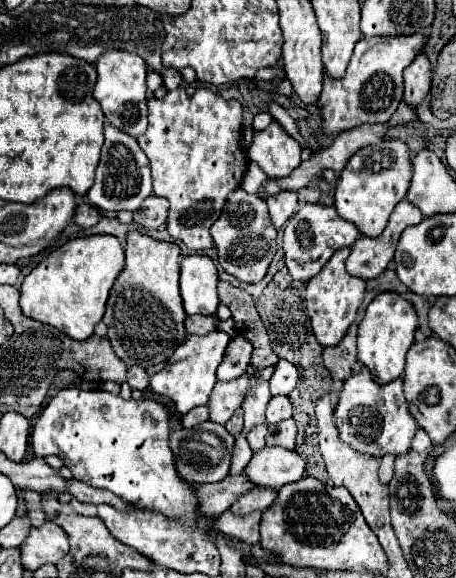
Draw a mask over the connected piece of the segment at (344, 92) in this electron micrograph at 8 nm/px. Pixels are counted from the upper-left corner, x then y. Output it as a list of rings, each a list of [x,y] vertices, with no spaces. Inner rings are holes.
[[[414,33],[408,37],[362,37],[354,47],[354,55],[350,59],[346,77],[330,79],[328,75],[324,75],[324,89],[318,101],[318,109],[324,117],[324,133],[346,131],[364,123],[390,121],[402,99],[400,85],[404,91],[404,67],[408,67],[408,63],[412,63],[412,59],[416,59],[416,55],[424,51],[426,43],[428,37],[422,33]]]

